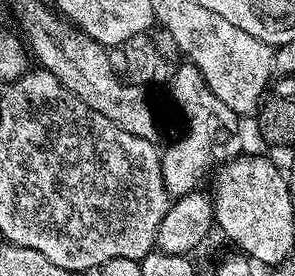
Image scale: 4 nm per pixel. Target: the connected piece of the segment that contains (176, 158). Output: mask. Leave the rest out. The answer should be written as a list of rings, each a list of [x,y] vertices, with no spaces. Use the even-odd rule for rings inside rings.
[[[182,62],[179,68],[177,65],[168,81],[169,88],[170,96],[174,99],[175,106],[182,111],[187,124],[182,141],[175,148],[163,151],[160,156],[166,191],[171,197],[177,198],[195,191],[201,185],[198,183],[206,175],[207,179],[219,166],[243,155],[244,148],[237,140],[237,124],[240,124],[240,117],[232,110],[228,110],[228,106],[224,106],[220,98],[210,93],[210,87],[195,64]]]

